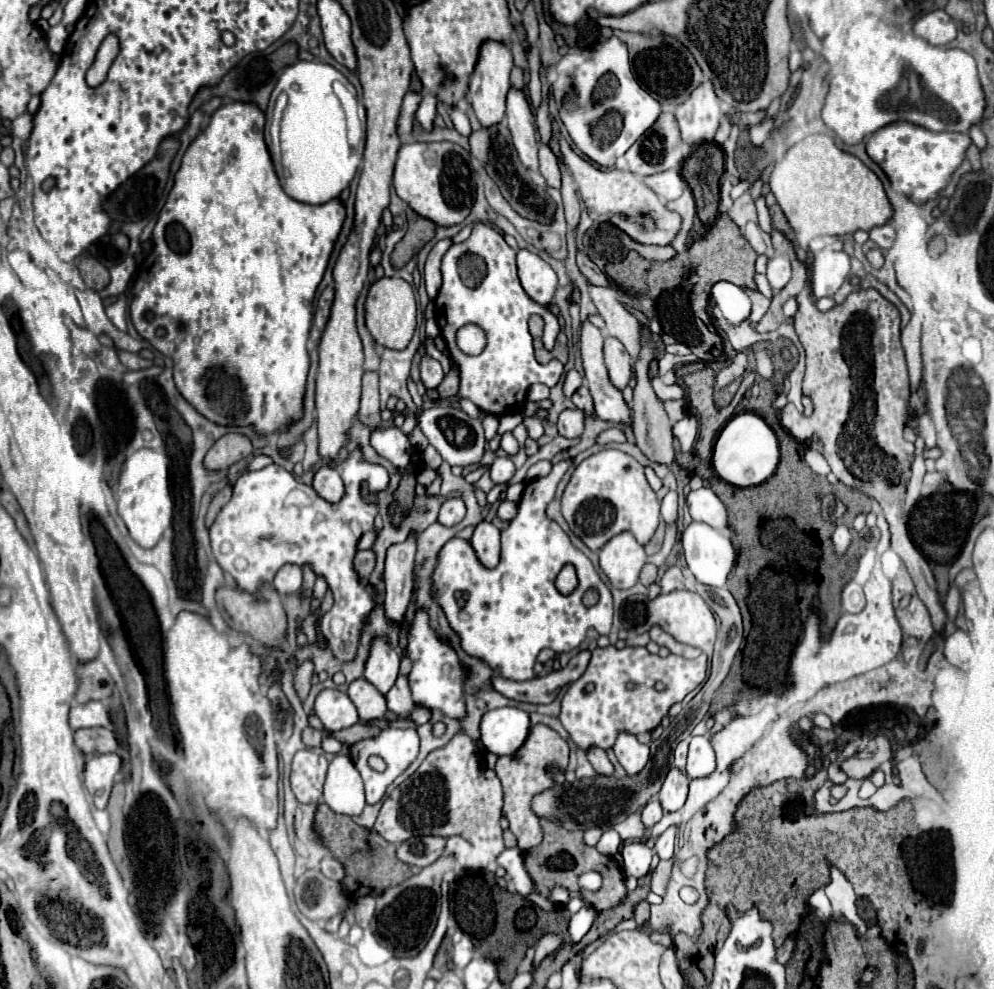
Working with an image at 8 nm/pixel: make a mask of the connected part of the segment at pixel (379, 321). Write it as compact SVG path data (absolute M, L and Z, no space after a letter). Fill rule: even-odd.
M381 277L369 287L365 301L365 321L373 339L389 349L405 349L415 331L415 313L417 303L411 285L401 277Z

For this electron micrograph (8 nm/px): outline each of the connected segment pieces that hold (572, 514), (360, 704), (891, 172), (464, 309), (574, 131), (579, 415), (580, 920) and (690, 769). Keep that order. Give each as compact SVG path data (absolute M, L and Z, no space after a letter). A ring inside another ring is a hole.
M603 449L581 461L561 499L561 511L567 525L591 551L599 551L611 537L623 531L631 531L637 541L645 545L659 525L659 505L661 501L649 487L643 465L617 449Z
M365 677L355 679L349 685L349 697L355 703L361 721L375 721L375 719L383 719L387 705L385 705L385 697L383 693L373 687Z
M895 121L869 137L867 153L885 171L891 187L897 193L907 195L917 205L923 205L935 199L947 187L953 171L963 163L969 145L971 137L965 133L937 133L909 121Z
M477 223L471 237L463 243L455 243L443 255L441 261L443 285L439 295L435 297L435 319L441 329L443 339L447 341L449 353L461 369L461 389L459 395L471 399L479 409L503 415L503 413L519 413L527 395L529 385L547 383L551 387L563 375L563 363L553 359L547 365L539 365L533 355L533 337L529 333L527 321L531 315L541 315L545 321L543 343L551 351L555 339L559 335L557 317L543 305L537 305L527 297L521 289L515 265L515 249L511 249L503 235L485 223ZM461 267L467 267L467 277L471 281L465 285L461 277ZM485 267L485 271L481 271ZM463 321L481 327L487 335L487 347L481 355L465 355L457 343L455 333L463 327Z
M617 37L601 41L593 49L571 49L565 57L561 57L555 71L557 81L553 83L551 93L559 109L559 117L577 149L601 167L613 167L615 159L623 155L629 145L633 145L633 141L637 141L637 137L641 137L641 133L645 133L645 129L649 129L649 125L653 125L661 113L661 105L657 105L657 101L645 93L636 78L632 65L629 65L627 47Z
M565 409L559 415L557 427L559 427L559 435L567 437L567 439L577 439L583 433L583 417L585 413L579 409Z
M583 907L581 911L577 911L575 915L571 915L571 921L569 921L569 935L571 935L571 943L577 945L585 933L593 927L593 921L597 919L597 911L593 907Z
M693 737L689 743L689 757L687 757L687 775L689 779L707 777L715 769L715 753L707 737Z

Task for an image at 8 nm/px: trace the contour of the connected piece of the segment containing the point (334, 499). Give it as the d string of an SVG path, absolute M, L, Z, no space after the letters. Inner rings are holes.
M321 465L315 473L313 489L329 503L339 503L343 497L343 479L339 475L339 469L333 469L329 465Z

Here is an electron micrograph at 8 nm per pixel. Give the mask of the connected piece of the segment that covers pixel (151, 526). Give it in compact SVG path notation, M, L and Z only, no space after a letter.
M139 449L127 457L117 485L117 511L127 525L131 539L147 549L155 547L165 527L169 527L173 519L173 501L169 497L167 465L169 459L165 453L155 449Z

